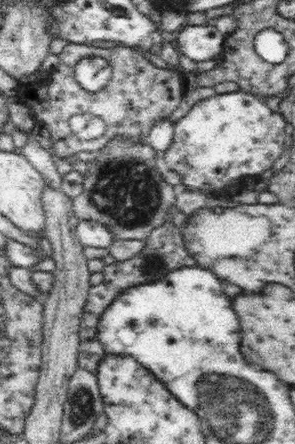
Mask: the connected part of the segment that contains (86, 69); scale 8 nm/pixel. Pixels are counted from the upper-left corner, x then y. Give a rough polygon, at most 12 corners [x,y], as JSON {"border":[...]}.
{"border":[[105,58],[80,59],[75,81],[87,91],[99,91],[112,73]]}

